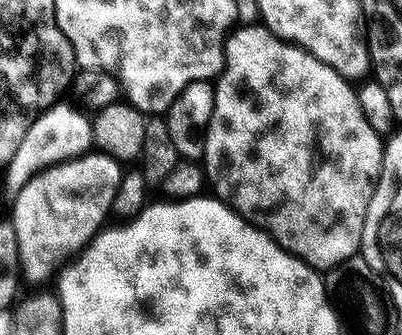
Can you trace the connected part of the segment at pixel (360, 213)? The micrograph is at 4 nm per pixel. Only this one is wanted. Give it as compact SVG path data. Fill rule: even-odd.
M254 22L246 28L237 26L225 37L225 65L221 67L220 76L216 77L213 93L215 94L215 110L211 114L209 129L205 135L205 154L203 167L208 187L216 199L228 204L234 212L248 220L256 228L262 228L285 252L298 256L303 263L318 270L328 270L350 260L361 251L363 238L363 222L367 218L367 206L371 202L371 194L375 194L375 186L383 170L383 154L385 146L382 133L371 130L371 122L363 115L359 106L357 89L350 81L341 76L327 62L319 62L307 50L297 44L282 40L269 28Z

